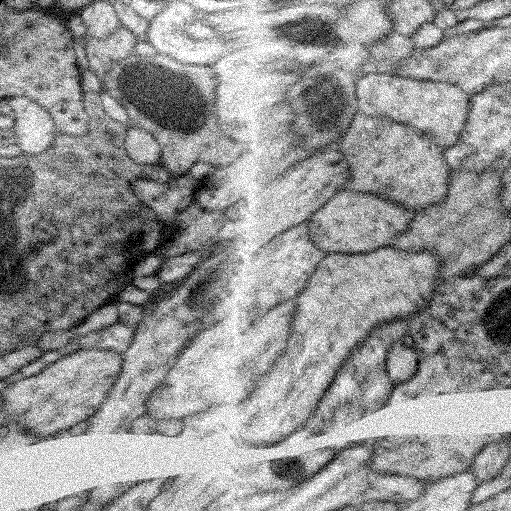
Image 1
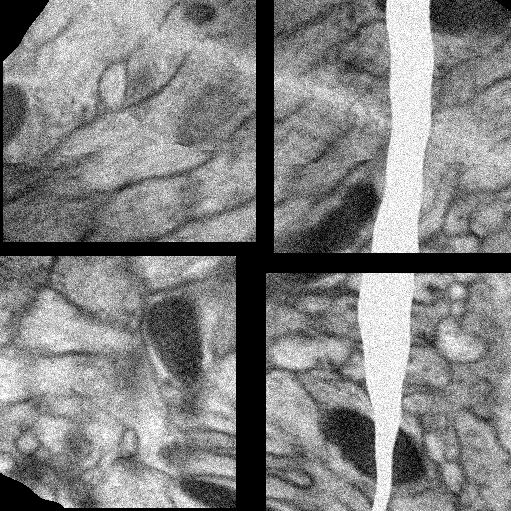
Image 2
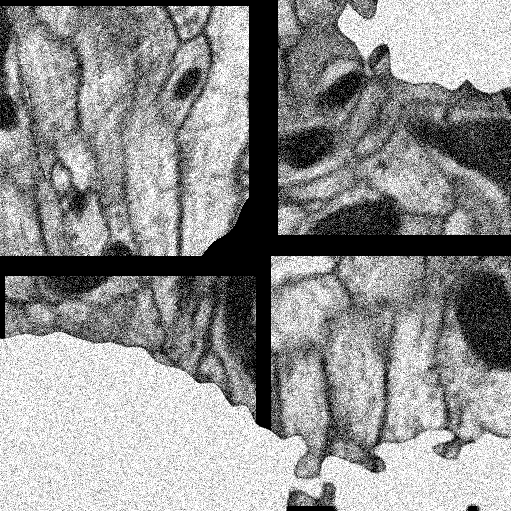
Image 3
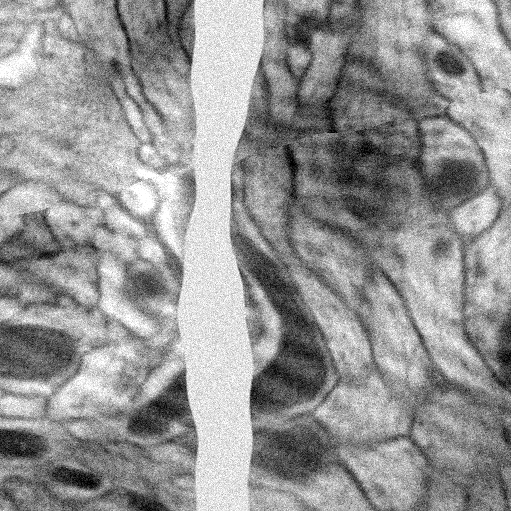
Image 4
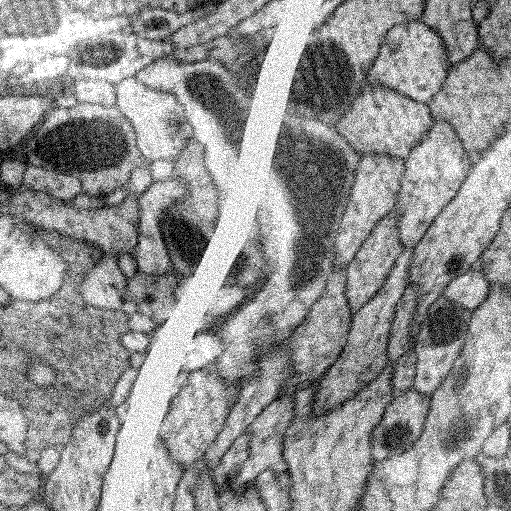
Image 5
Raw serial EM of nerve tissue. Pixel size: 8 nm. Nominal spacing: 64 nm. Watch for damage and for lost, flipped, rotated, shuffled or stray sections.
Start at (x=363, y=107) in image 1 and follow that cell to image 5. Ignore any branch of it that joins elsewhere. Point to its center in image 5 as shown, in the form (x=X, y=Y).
(x=414, y=61)

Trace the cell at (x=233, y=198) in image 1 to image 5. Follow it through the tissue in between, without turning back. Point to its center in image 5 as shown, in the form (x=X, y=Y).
(x=155, y=255)

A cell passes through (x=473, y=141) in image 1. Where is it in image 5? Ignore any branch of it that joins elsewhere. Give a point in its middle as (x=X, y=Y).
(x=448, y=11)

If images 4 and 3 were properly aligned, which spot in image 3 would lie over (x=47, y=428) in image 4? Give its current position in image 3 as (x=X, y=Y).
(x=348, y=152)

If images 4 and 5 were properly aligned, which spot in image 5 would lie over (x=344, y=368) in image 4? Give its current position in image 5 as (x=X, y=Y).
(x=368, y=172)

